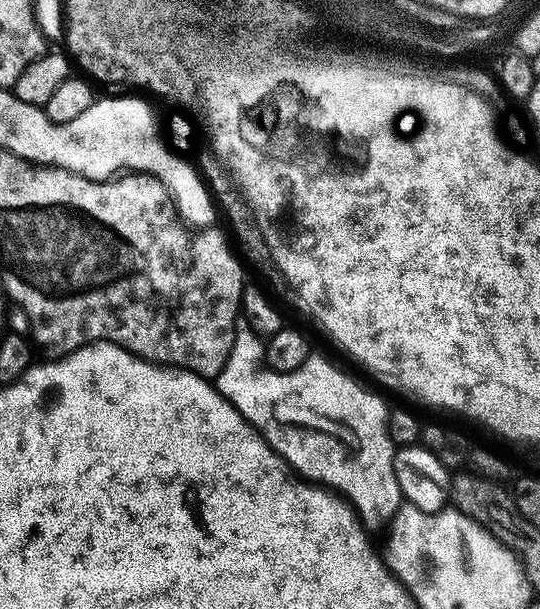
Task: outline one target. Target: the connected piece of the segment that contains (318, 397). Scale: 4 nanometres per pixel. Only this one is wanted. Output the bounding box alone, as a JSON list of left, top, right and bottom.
[214,324,402,532]

